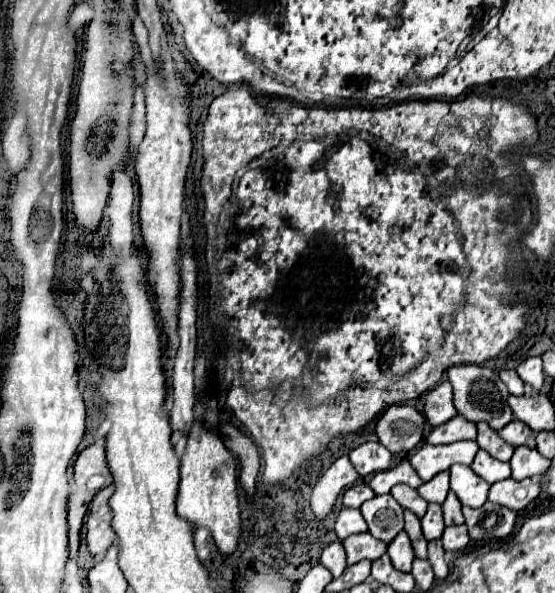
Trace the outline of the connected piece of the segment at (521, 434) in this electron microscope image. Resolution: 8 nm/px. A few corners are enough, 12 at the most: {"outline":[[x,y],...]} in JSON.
{"outline":[[511,421],[499,437],[513,447],[535,447],[535,433]]}

